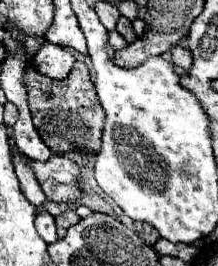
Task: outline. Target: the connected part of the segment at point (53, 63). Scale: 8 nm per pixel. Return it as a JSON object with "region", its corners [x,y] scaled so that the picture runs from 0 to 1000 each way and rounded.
{"region":[[[202,158],[147,233],[165,241],[165,263],[220,293],[303,293],[349,226],[303,180]]]}

